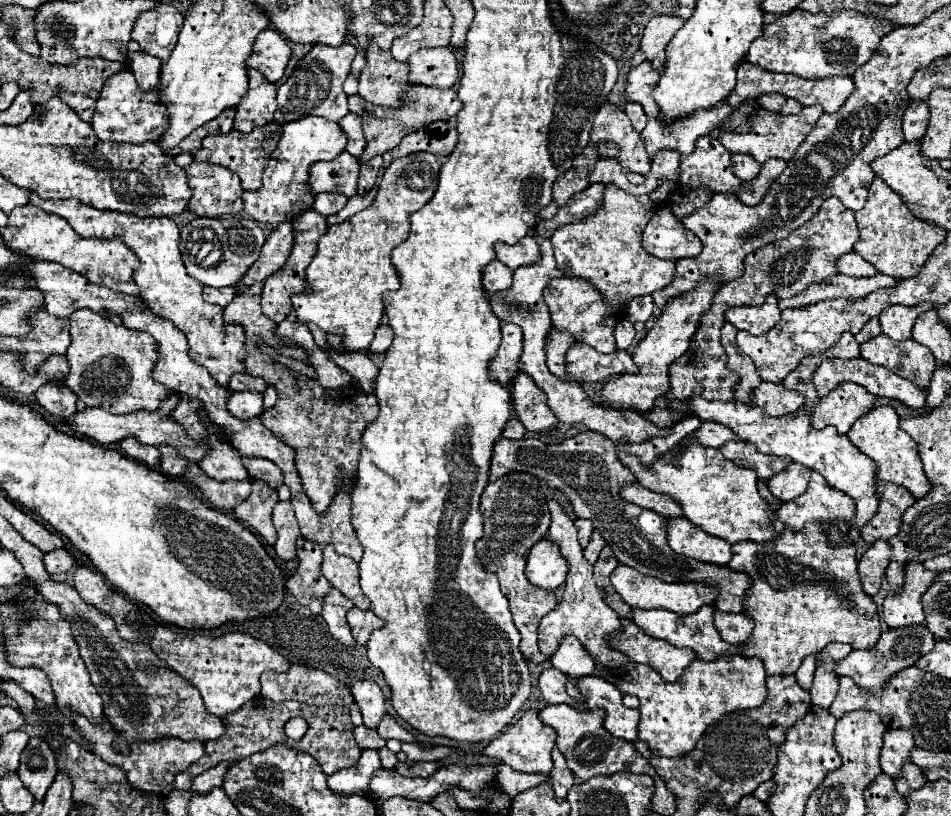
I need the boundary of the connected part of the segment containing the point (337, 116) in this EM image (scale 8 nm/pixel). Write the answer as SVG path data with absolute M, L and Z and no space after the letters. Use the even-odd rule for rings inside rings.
M316 44L298 64L292 76L278 88L278 110L276 118L282 120L300 119L302 116L324 116L326 120L340 122L348 114L348 100L342 90L342 84L350 72L350 64L356 56L356 48L350 44L342 46L326 46Z

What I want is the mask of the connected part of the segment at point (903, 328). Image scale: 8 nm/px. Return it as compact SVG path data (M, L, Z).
M922 302L920 306L888 306L880 314L882 332L892 340L910 340L912 338L912 324L918 314L934 308L930 302Z

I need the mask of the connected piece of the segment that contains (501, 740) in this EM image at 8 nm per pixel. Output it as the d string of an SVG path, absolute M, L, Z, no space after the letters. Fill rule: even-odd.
M526 710L516 724L508 726L496 740L492 740L484 748L484 754L502 762L502 764L508 764L510 768L514 768L518 772L546 772L546 774L550 774L550 768L552 768L550 750L554 748L554 742L556 742L556 732L550 726L542 724L538 710Z

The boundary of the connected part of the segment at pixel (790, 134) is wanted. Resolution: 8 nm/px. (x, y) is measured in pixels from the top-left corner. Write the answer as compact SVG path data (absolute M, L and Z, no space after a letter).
M806 106L802 108L800 114L796 116L776 116L766 112L764 108L758 110L756 116L750 118L750 126L752 130L748 134L732 134L732 132L720 132L718 140L722 140L722 144L732 152L740 152L740 154L752 154L760 164L764 164L768 158L782 158L782 160L790 160L794 156L794 152L798 150L798 146L802 144L802 140L812 132L816 120L822 116L822 108L814 108L814 106Z

